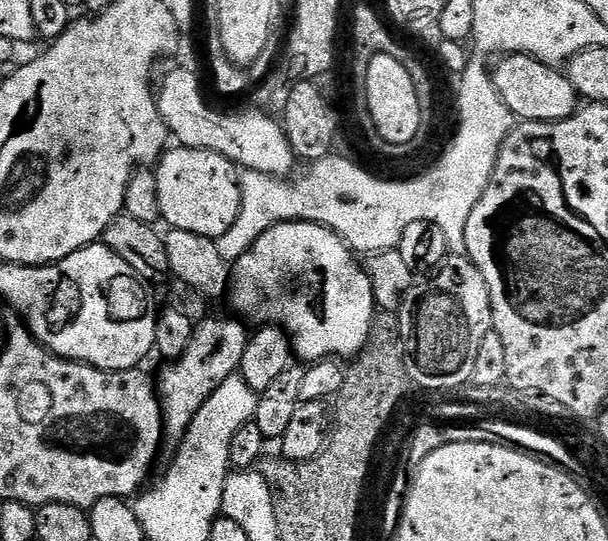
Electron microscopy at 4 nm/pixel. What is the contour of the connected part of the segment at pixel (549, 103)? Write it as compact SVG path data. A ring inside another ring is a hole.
M510 54L502 57L496 67L492 67L493 83L502 100L507 104L514 119L521 122L558 122L564 118L570 118L579 109L579 95L571 80L564 73L561 74L556 65L548 62L540 62L537 58L528 58L526 54Z

